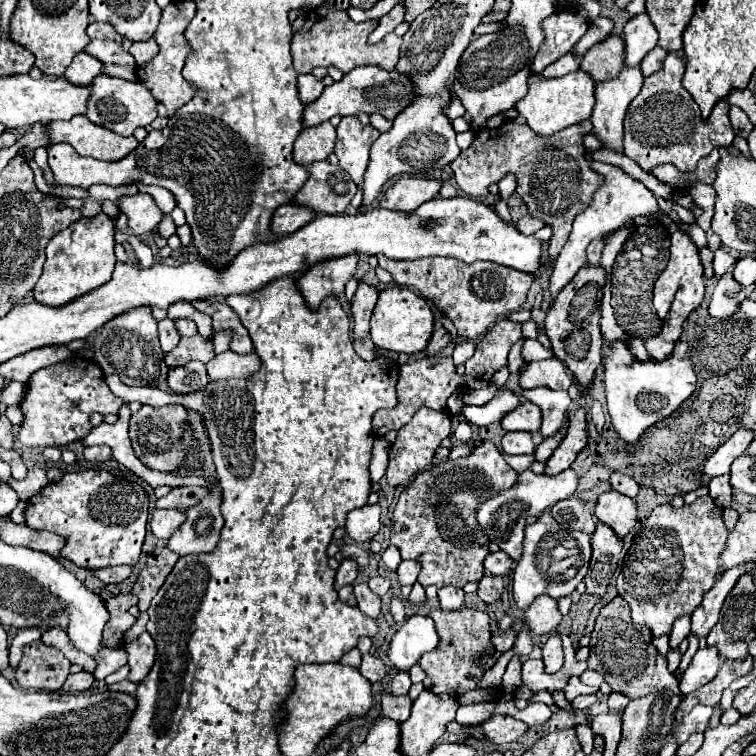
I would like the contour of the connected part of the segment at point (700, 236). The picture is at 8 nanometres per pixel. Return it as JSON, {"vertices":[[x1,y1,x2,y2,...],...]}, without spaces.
{"vertices":[[679,222,678,227,680,230,688,234,688,236,693,240,693,242,696,246,698,246,699,249,707,247,705,232,699,226,697,226,696,224,684,225,682,224,682,222]]}

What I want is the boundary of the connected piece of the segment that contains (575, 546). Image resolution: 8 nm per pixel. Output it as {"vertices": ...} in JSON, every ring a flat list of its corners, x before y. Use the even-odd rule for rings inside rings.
{"vertices":[[545,510,537,522,525,528,525,542,523,542,523,558,515,566,513,576,513,598,515,604,525,610,537,596,547,594,555,600,569,596,577,584,585,578,591,560,591,538,579,530,567,530,561,526,549,510],[567,554,567,556,561,556],[579,554,579,556,569,556]]}

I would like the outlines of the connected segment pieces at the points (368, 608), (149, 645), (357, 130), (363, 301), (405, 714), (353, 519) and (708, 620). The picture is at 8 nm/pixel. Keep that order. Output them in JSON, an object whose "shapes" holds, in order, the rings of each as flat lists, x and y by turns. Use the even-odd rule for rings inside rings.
{"shapes":[[[361,582,361,584,355,584,355,598,357,598,357,606,359,610,369,616,369,618,377,618,381,614,381,598,377,594,371,592,371,588]],[[143,632,139,638,135,638,133,642,129,642,125,646,127,650,127,656,129,656,129,680,139,684,151,670,153,662,155,662,155,642,153,638,149,636,149,632]],[[345,116,337,126,335,154,339,158,339,166,355,184,363,182,363,174,369,164,369,148,375,138,379,138,379,130,371,124,361,124,357,116]],[[359,280,357,292,351,300,351,314,353,314,353,338,363,338,369,334,369,318,373,314,375,302,377,302,377,290,369,286,367,282]],[[385,694,383,698,383,714,395,722,403,722,409,718,411,714,411,698,405,696,393,696,393,694]],[[365,504,363,508,351,510,345,524,351,540,359,544,369,542,379,532,379,516,381,516,381,508,377,504,375,506]],[[739,564,739,568,731,568,727,572,723,572,723,576,717,580,717,584,705,592,703,602,699,604,699,608,691,614,691,632,697,634,697,638,705,638,709,634,709,630,715,626,715,622,719,620,719,612,721,606,727,598,727,594,731,592,731,588,735,586,735,582,747,572,747,568,743,568,743,564]]]}

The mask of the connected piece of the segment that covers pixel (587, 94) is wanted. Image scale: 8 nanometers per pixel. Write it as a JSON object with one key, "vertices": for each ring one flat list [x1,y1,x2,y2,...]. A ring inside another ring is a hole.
{"vertices":[[581,68,567,76,549,78,549,80,533,74,529,78,529,92,521,102,517,102,517,110,521,116,525,116,525,120,533,132,537,132,539,136,549,136,567,126,573,126,573,124,579,124,579,122,591,118,593,104,595,104,593,90,595,90,593,78,587,72,583,72]]}

